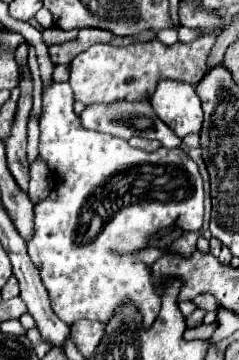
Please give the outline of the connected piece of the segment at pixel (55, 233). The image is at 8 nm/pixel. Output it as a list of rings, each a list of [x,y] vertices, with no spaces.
[[[54,82],[50,86],[46,86],[42,90],[42,116],[40,116],[40,142],[38,142],[38,150],[40,150],[40,158],[48,164],[48,168],[52,170],[52,174],[56,176],[56,184],[52,188],[52,192],[36,204],[36,212],[34,212],[34,236],[32,240],[28,240],[28,256],[30,260],[36,264],[36,268],[40,270],[40,276],[42,276],[42,282],[52,298],[52,308],[56,312],[56,316],[60,320],[64,320],[66,324],[72,324],[80,318],[88,318],[88,320],[100,320],[100,322],[108,322],[108,318],[114,314],[114,310],[126,302],[126,300],[132,300],[142,316],[144,316],[144,326],[148,328],[158,312],[160,312],[160,296],[156,294],[154,290],[154,284],[150,280],[150,270],[146,264],[142,262],[136,262],[134,258],[130,258],[130,252],[138,250],[138,248],[146,248],[146,240],[148,236],[152,236],[154,232],[158,232],[160,228],[166,228],[166,226],[180,226],[184,230],[200,230],[202,228],[202,218],[204,218],[204,188],[202,188],[202,176],[198,172],[198,166],[196,162],[182,150],[182,148],[160,148],[156,152],[144,152],[144,150],[138,150],[138,148],[132,148],[128,146],[126,140],[122,138],[116,138],[116,136],[108,136],[108,134],[102,134],[102,132],[92,132],[92,130],[86,130],[82,128],[80,124],[80,118],[74,114],[74,96],[72,96],[72,88],[70,84],[66,82]]]

